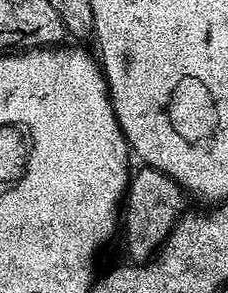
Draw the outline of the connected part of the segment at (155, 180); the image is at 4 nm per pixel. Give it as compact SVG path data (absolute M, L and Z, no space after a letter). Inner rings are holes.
M142 166L131 175L128 191L124 197L124 220L126 216L126 252L137 262L151 259L170 239L174 225L183 215L184 189L177 180L160 170Z

